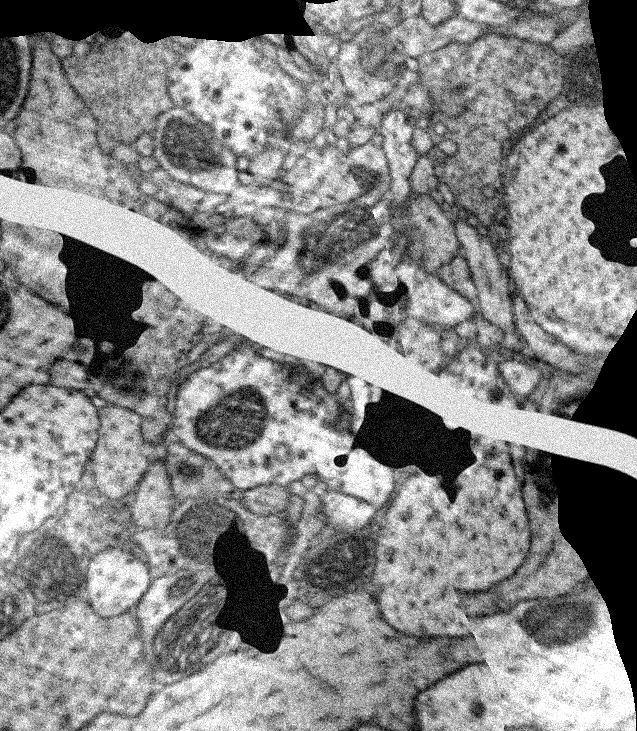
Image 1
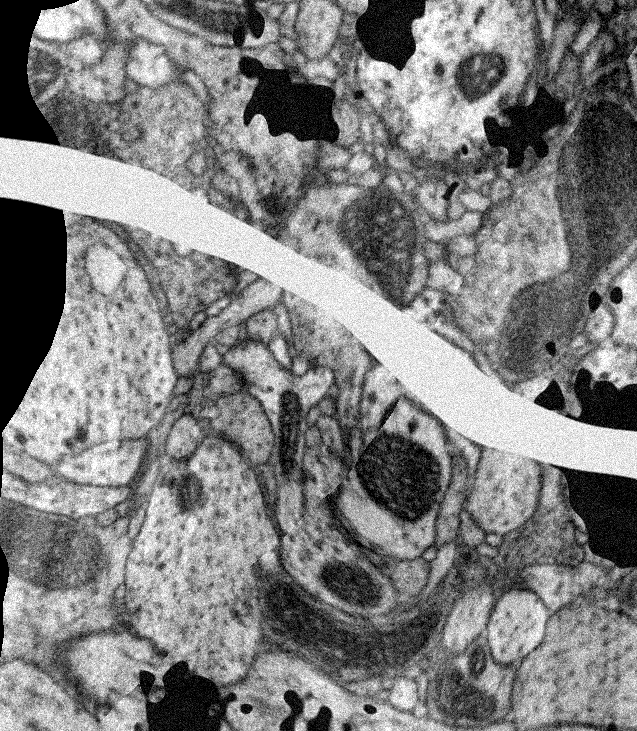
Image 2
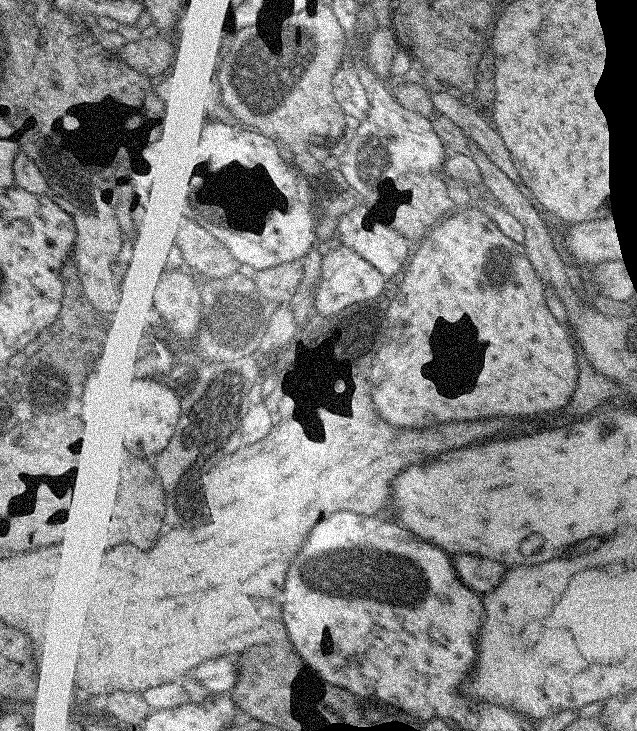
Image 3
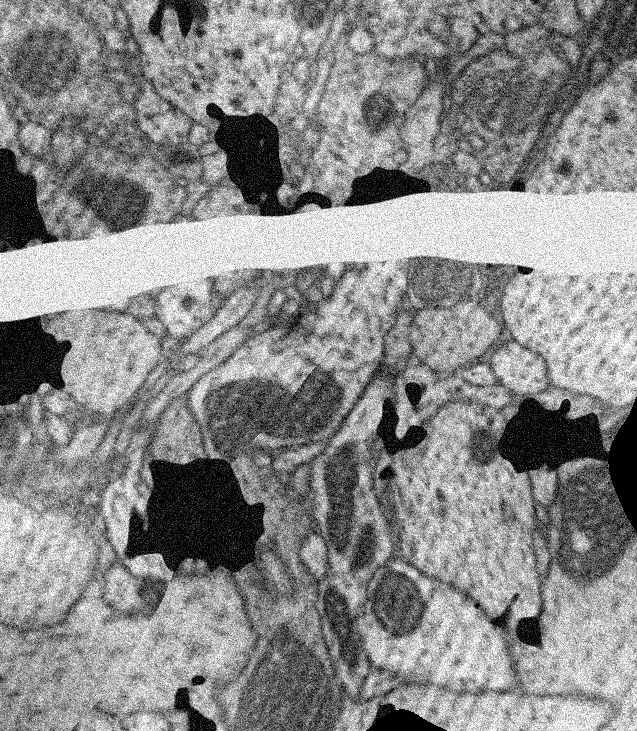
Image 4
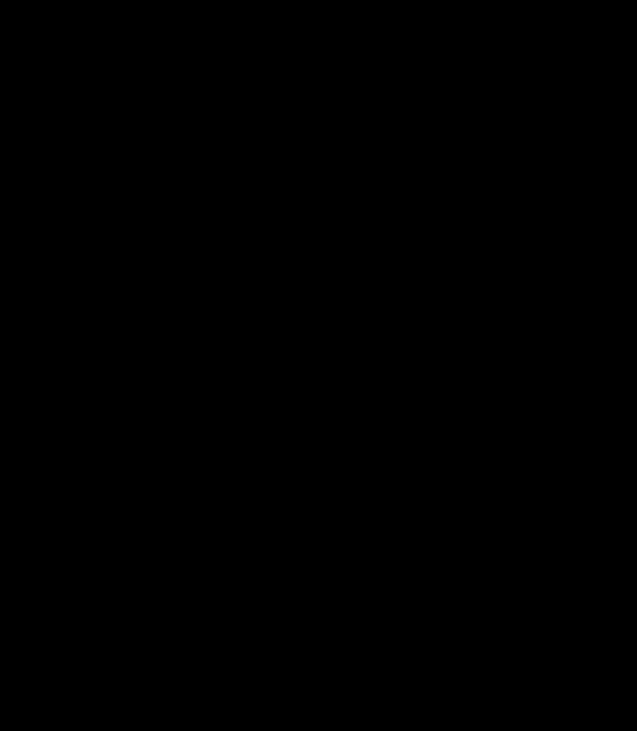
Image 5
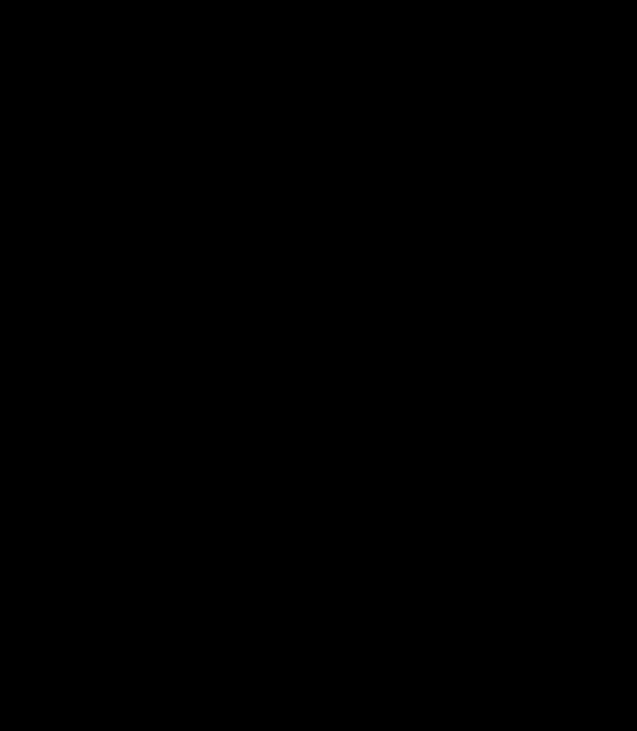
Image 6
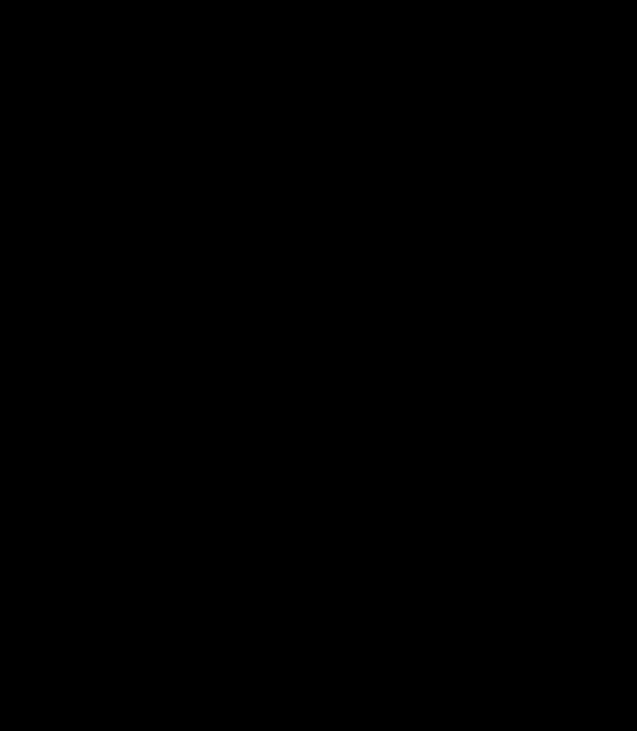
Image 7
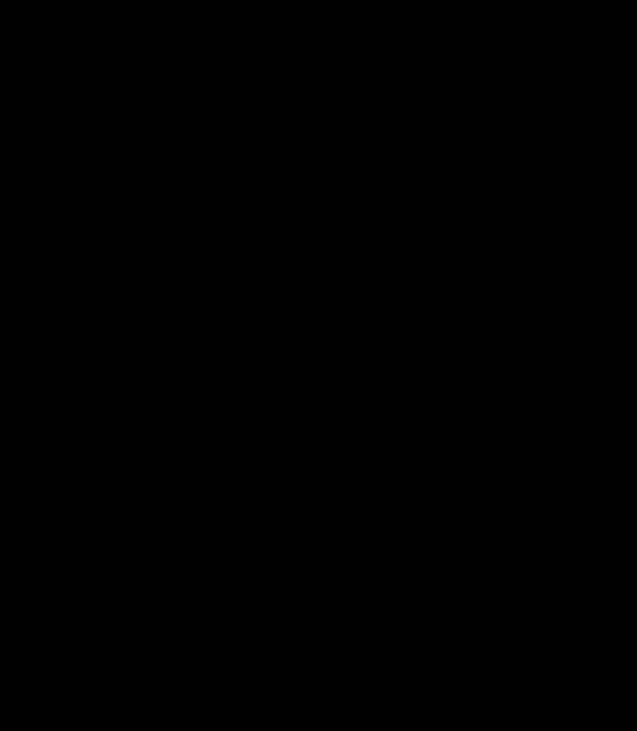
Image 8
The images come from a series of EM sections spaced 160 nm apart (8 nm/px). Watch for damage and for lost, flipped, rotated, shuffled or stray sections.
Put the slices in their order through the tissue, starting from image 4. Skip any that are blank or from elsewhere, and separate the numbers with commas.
4, 2, 3, 1

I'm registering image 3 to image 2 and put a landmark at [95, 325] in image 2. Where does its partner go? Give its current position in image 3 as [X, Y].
[570, 104]

